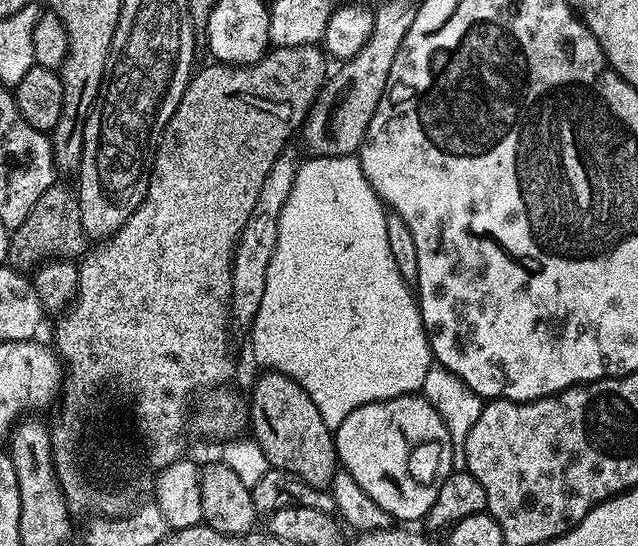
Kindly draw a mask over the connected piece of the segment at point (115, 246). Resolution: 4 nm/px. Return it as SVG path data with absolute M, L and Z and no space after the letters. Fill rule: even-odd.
M319 45L277 46L269 49L264 57L249 66L211 64L212 66L205 70L197 69L188 80L188 87L174 116L170 116L170 120L159 131L158 141L150 158L148 193L145 194L142 204L126 220L126 224L118 228L118 232L93 245L79 259L80 279L76 297L70 309L59 315L60 323L56 326L54 349L60 355L66 373L62 393L58 398L60 423L56 427L53 425L50 430L52 467L60 491L64 493L68 509L73 515L122 518L131 514L137 506L147 503L153 497L156 479L185 453L184 421L188 418L188 397L195 390L208 392L213 388L223 387L231 380L232 373L236 370L236 362L232 359L232 334L228 331L228 326L230 327L232 301L232 257L236 251L238 236L242 236L242 228L246 228L246 220L250 220L250 212L254 212L254 200L258 200L258 192L262 192L262 183L266 180L270 168L274 168L274 160L278 160L281 151L291 143L288 141L291 140L292 133L295 130L297 133L303 127L312 103L320 95L320 88L329 73L327 64L329 65L326 55Z

